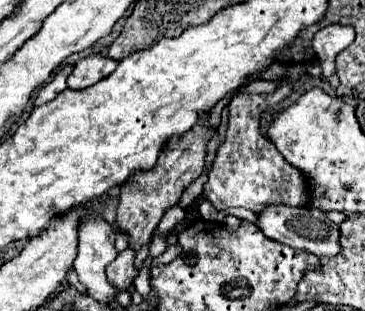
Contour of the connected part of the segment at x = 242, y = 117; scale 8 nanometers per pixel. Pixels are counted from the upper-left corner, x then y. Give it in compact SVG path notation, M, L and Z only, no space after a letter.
M287 75L277 79L279 87L267 95L249 95L239 93L229 103L229 129L227 139L221 145L223 151L217 153L213 167L209 171L209 179L203 187L203 195L215 205L215 209L223 211L229 207L245 207L253 213L265 209L267 205L291 205L305 207L309 199L305 177L291 167L283 155L275 149L275 145L259 131L259 115L265 107L285 99L291 93L291 81Z

